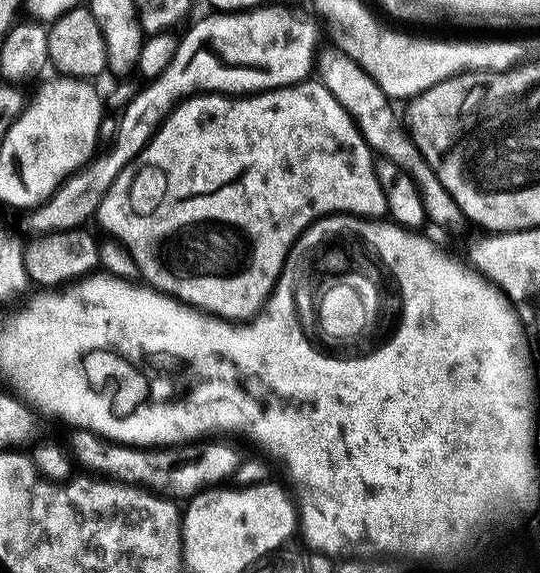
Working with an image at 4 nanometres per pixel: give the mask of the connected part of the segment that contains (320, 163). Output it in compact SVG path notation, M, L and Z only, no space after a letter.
M321 82L290 83L288 87L274 87L272 91L247 93L242 97L228 97L223 93L200 93L184 99L178 107L172 109L151 140L139 150L139 155L121 169L120 175L99 203L97 220L99 219L100 225L107 230L106 234L110 238L122 243L124 249L133 257L140 276L156 291L171 295L182 303L188 303L193 308L202 309L221 319L247 321L258 314L271 296L275 282L283 275L283 266L288 255L295 244L300 242L302 235L299 234L314 219L319 219L322 215L334 216L336 213L360 217L387 215L387 202L385 193L381 193L381 183L377 181L375 161L376 156L371 146L364 141L358 125L351 120L351 114Z

